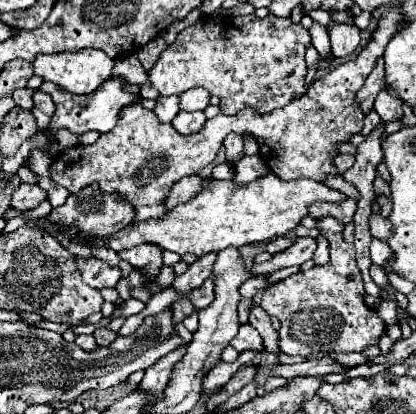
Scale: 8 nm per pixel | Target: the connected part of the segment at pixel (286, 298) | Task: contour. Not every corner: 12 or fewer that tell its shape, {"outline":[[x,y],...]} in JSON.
{"outline":[[336,218],[330,260],[268,286],[290,356],[362,352],[386,324],[364,304]]}

